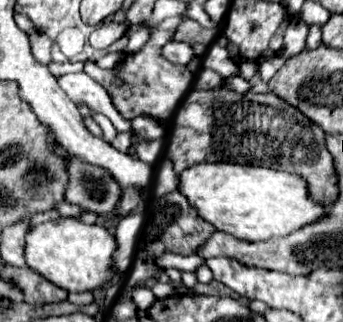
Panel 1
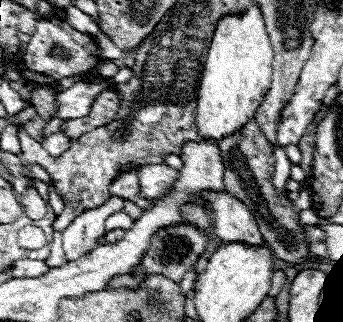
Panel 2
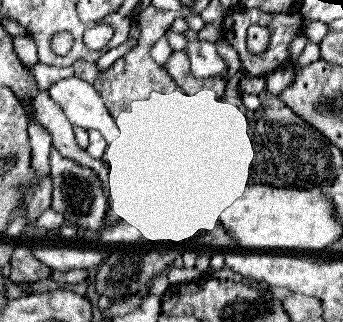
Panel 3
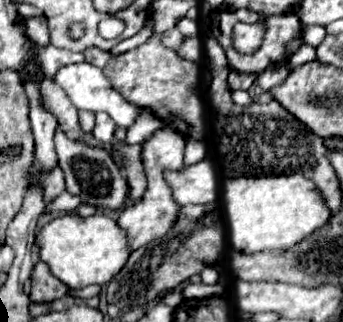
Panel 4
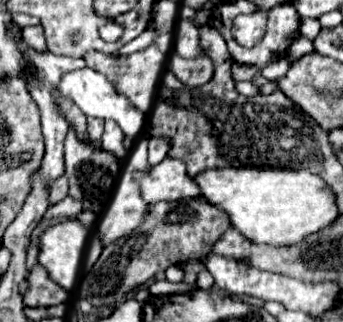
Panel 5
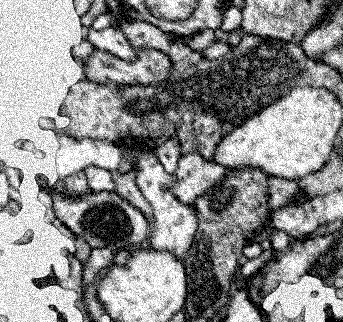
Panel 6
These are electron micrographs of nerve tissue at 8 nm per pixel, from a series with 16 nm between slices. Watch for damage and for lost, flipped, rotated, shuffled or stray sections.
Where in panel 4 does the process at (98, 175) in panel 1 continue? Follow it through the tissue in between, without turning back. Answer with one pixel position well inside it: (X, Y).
(93, 174)

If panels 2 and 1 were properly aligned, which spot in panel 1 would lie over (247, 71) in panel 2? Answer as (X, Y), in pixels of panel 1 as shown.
(257, 214)

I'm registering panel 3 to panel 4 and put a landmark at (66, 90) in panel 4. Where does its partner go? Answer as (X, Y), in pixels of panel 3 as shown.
(60, 105)

